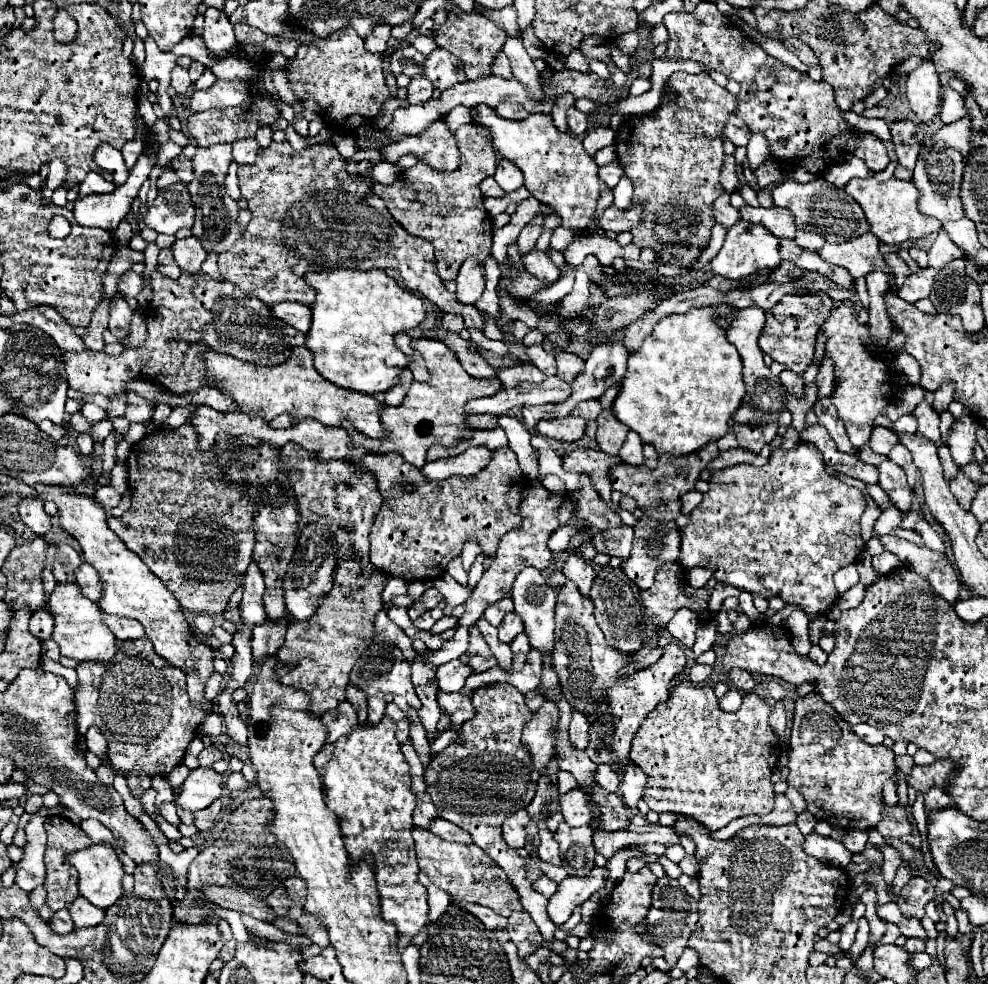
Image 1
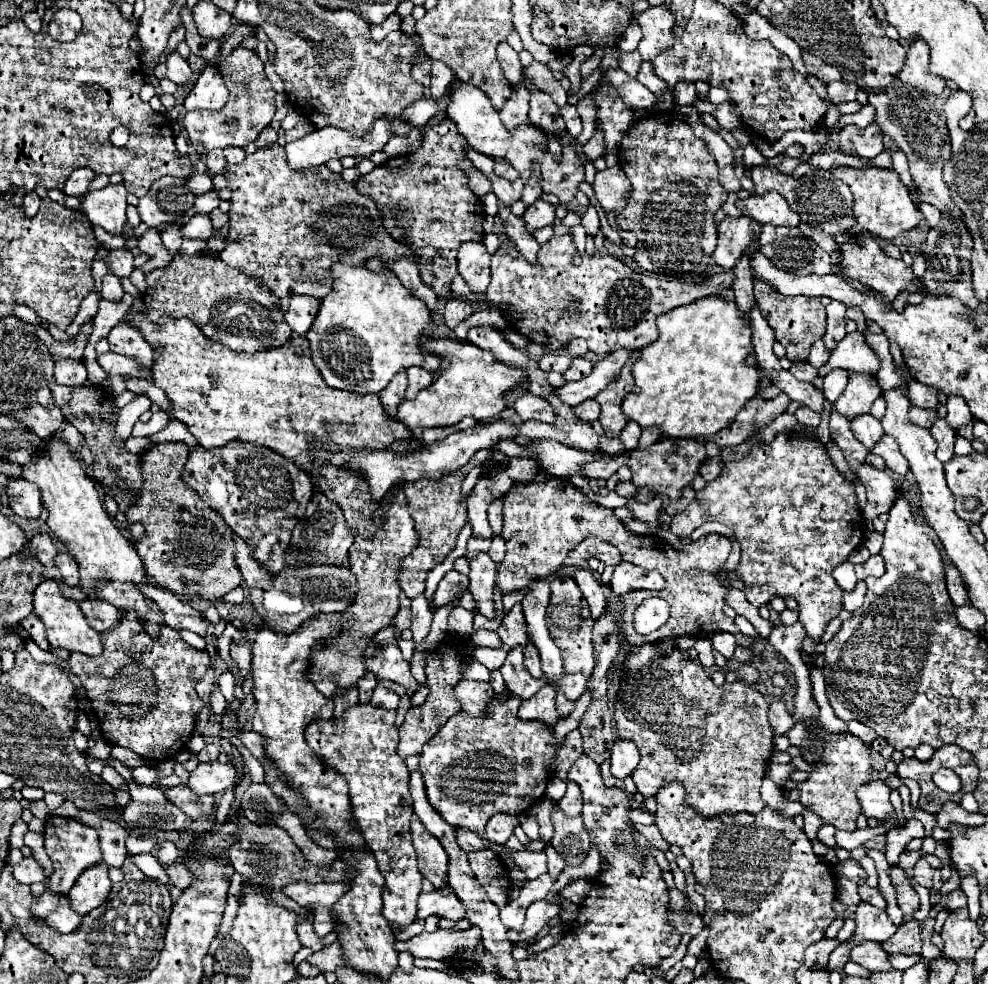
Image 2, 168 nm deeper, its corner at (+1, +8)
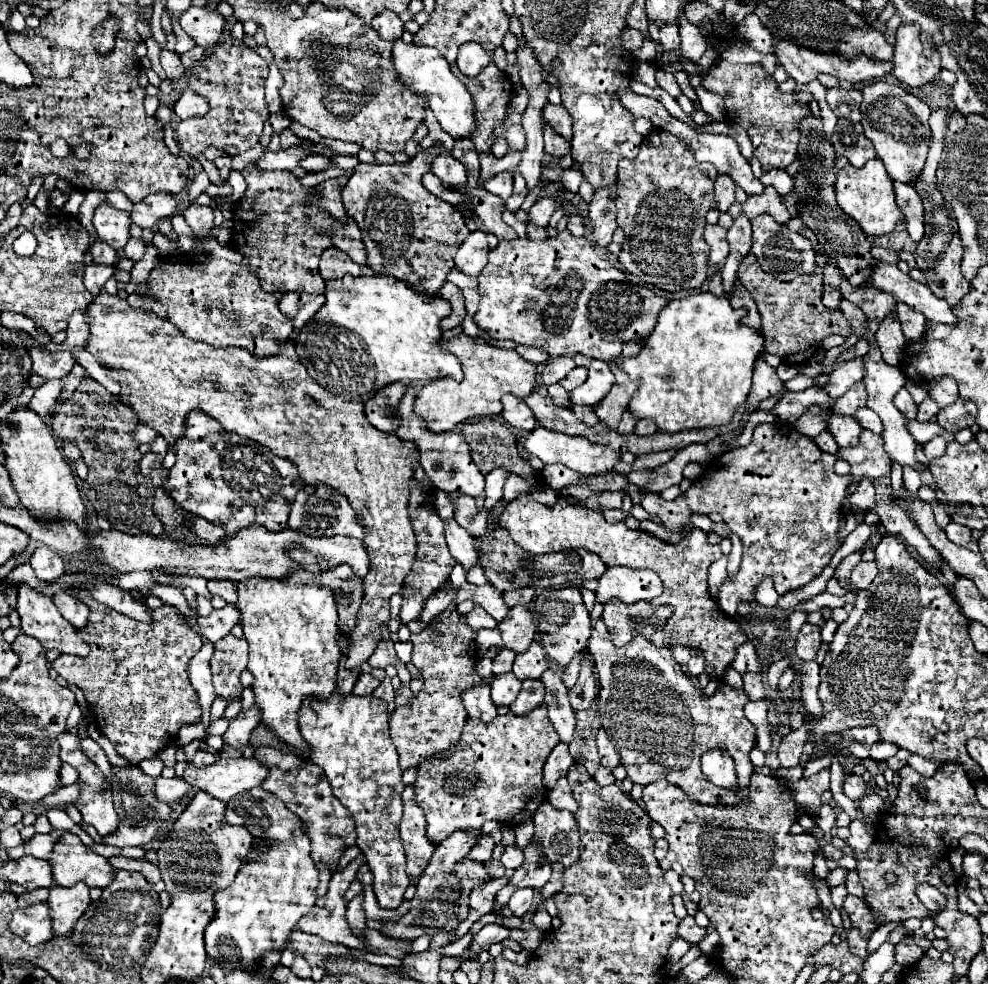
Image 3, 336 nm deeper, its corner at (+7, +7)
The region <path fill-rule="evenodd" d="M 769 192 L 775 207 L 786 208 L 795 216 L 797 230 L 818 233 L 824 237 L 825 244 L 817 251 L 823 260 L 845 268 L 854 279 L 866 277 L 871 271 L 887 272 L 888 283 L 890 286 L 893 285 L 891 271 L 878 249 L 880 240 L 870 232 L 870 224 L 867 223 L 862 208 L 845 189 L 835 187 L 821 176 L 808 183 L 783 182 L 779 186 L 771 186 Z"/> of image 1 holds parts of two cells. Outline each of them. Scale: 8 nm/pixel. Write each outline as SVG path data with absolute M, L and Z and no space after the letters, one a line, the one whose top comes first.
M823 177L814 179L808 183L783 182L779 186L771 186L769 192L772 195L775 207L786 208L795 216L797 230L806 230L820 234L825 241L842 243L859 238L870 231L866 215L845 189L835 187Z
M868 231L867 234L862 234L859 238L842 243L825 241L825 244L817 252L827 263L845 268L854 279L866 277L871 271L887 272L888 283L892 286L891 271L886 266L885 260L878 249L880 243L878 237Z

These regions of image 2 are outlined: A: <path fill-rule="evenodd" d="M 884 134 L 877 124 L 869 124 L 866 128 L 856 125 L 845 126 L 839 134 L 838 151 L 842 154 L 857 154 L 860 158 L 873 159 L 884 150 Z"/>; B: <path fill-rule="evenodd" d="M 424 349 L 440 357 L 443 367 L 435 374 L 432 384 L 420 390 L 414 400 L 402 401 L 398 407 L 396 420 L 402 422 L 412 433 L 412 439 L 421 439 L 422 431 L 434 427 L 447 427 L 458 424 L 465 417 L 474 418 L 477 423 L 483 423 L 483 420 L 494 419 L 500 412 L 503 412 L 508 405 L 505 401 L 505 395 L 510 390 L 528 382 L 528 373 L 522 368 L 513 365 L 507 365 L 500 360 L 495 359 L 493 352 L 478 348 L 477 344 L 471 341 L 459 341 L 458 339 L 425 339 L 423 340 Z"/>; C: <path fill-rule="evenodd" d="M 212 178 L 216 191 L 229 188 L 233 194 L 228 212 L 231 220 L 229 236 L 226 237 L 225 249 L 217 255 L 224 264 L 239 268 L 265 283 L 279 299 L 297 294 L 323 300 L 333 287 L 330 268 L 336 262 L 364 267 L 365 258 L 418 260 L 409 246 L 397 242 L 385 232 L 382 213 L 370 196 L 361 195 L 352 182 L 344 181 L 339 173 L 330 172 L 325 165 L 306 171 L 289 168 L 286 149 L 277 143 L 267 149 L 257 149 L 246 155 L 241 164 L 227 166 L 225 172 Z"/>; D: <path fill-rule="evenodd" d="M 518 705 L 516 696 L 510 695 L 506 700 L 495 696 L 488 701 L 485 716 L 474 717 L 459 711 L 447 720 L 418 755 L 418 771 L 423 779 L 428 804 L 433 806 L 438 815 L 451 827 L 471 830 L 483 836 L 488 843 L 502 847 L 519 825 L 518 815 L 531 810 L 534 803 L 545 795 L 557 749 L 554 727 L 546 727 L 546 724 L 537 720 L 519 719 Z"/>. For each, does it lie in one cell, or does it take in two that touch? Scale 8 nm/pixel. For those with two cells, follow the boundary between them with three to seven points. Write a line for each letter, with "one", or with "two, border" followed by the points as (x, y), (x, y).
A: one
B: one
C: one
D: two, border (517, 815), (496, 813), (484, 826), (483, 835)

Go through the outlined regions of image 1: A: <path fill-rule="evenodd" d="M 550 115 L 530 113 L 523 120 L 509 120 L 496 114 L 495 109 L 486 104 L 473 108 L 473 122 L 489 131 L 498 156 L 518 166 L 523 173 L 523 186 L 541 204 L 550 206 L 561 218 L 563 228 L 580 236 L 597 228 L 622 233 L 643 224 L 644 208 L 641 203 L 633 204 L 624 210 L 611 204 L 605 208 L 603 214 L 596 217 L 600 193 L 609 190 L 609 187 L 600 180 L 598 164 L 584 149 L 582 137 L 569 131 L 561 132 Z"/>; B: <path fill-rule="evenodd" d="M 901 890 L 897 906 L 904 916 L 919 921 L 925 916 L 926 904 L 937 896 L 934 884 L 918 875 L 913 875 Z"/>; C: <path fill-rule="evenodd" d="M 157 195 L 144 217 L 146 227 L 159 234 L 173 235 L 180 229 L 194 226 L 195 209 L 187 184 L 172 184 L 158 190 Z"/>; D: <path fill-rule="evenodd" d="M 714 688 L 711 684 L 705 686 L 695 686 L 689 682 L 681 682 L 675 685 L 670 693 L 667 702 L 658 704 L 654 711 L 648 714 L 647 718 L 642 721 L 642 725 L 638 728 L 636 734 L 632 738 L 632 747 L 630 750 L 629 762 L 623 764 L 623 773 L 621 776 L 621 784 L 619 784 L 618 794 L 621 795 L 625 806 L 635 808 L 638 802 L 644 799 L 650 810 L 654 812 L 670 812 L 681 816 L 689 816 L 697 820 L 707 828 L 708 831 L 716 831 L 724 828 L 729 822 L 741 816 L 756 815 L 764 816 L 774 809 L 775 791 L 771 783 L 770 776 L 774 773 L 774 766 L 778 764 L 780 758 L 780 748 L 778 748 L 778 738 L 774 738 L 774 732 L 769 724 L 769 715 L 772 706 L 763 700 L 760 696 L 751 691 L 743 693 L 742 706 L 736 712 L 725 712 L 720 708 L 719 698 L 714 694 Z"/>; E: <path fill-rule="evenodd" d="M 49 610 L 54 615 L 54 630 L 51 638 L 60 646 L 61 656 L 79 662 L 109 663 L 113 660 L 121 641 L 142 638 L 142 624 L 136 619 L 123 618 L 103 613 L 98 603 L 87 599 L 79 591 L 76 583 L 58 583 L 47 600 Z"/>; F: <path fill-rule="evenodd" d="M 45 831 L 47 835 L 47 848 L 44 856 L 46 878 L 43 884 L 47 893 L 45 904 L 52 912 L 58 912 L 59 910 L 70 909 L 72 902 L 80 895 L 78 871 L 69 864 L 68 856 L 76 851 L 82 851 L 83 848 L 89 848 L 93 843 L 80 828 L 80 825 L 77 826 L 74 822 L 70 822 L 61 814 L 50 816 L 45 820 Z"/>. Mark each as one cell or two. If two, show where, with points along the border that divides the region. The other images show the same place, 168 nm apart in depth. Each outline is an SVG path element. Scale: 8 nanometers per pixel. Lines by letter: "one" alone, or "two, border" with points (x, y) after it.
A: one
B: one
C: one
D: two, border (630, 761), (635, 763), (646, 774), (646, 786), (643, 797)
E: two, border (102, 612), (101, 619), (120, 641)
F: one

